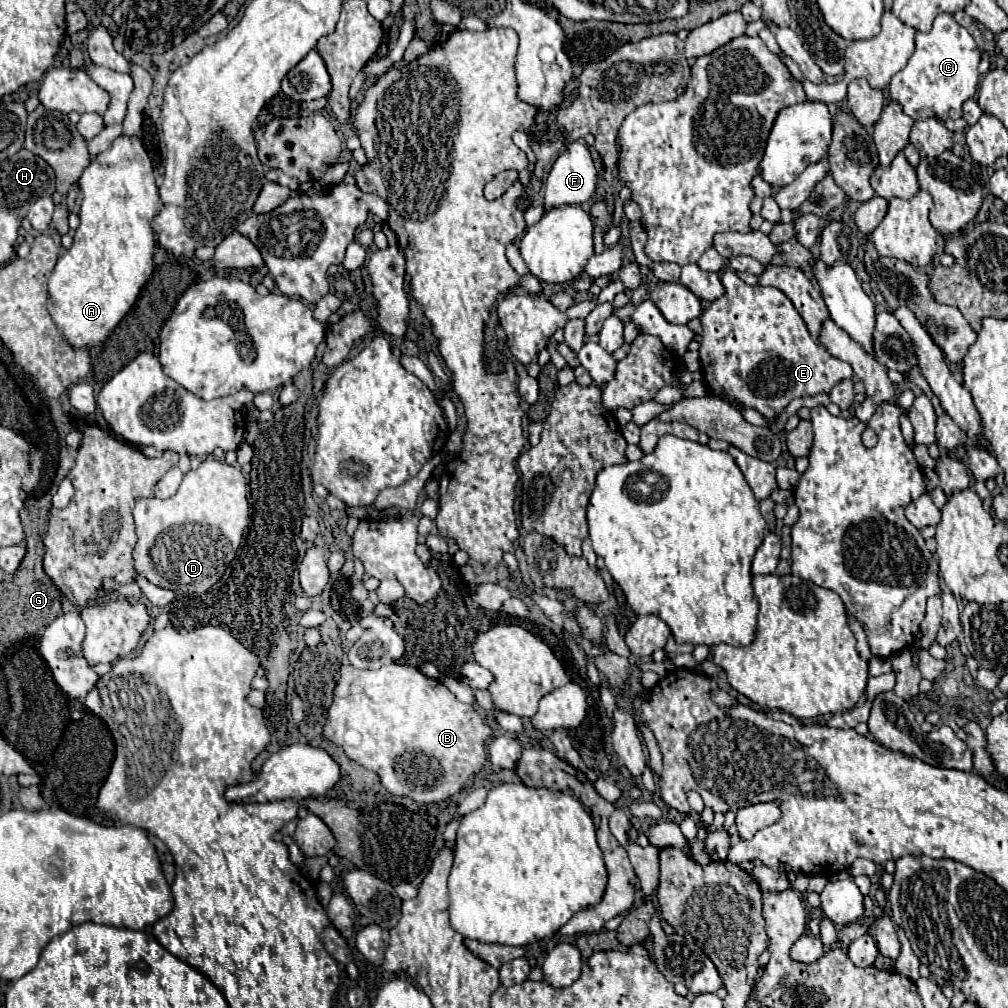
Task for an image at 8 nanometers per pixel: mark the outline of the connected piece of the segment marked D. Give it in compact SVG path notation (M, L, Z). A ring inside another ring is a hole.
M207 457L197 469L189 471L183 477L181 487L173 497L137 499L133 509L133 519L137 525L137 537L139 537L133 551L137 573L163 589L171 589L175 593L187 593L187 595L193 595L193 593L203 595L211 585L217 583L217 577L221 577L227 565L233 561L237 547L241 543L243 531L251 521L247 489L249 489L249 483L243 477L239 465L227 465L225 461Z

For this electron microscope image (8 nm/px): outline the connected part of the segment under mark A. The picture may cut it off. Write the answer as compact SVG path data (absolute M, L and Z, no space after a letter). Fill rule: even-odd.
M139 137L115 139L113 147L83 171L79 189L83 193L81 225L73 247L59 257L49 277L47 309L71 347L91 349L107 341L153 273L157 243L151 221L161 211L161 205L153 163Z

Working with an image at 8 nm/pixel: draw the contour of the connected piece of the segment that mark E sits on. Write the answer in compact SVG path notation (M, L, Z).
M727 269L721 277L725 285L725 295L713 301L701 315L701 371L709 391L725 391L727 397L739 401L743 407L757 409L763 417L773 419L783 407L787 407L795 397L829 393L839 381L851 379L853 369L849 363L827 353L825 347L817 345L801 315L789 301L789 297L775 287L751 287L739 279L733 269Z

